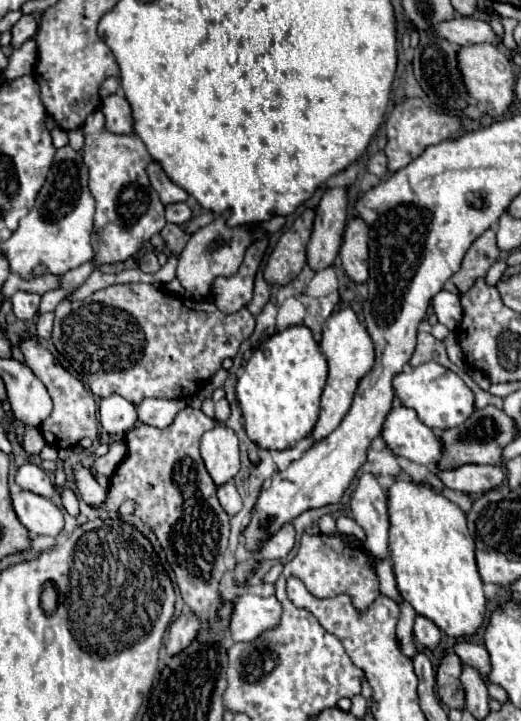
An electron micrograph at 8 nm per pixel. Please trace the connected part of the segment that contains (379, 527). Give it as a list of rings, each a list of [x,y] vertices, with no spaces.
[[[374,475],[360,477],[352,495],[352,515],[366,533],[366,553],[374,559],[388,557],[388,499]]]

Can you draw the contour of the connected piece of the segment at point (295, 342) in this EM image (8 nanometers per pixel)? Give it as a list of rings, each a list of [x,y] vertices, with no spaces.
[[[304,325],[268,337],[266,347],[268,355],[266,349],[254,351],[244,365],[244,373],[236,383],[236,397],[250,441],[268,451],[282,451],[312,433],[318,421],[328,365],[310,329]]]

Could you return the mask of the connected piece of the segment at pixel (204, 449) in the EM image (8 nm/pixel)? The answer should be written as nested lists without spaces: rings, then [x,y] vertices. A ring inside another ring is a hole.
[[[216,423],[214,429],[202,435],[200,453],[206,463],[206,469],[216,485],[230,481],[240,469],[238,437],[224,423]]]

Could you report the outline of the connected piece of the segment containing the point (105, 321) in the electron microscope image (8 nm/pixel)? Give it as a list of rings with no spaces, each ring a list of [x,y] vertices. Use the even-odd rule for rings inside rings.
[[[146,283],[110,285],[96,291],[84,301],[62,301],[56,307],[54,315],[56,319],[52,343],[70,361],[84,385],[88,385],[96,397],[110,397],[118,393],[134,405],[140,405],[146,397],[192,397],[222,367],[222,361],[226,357],[236,357],[242,341],[254,333],[256,325],[252,313],[246,307],[232,315],[226,315],[214,305],[214,301],[170,297],[162,289]]]

